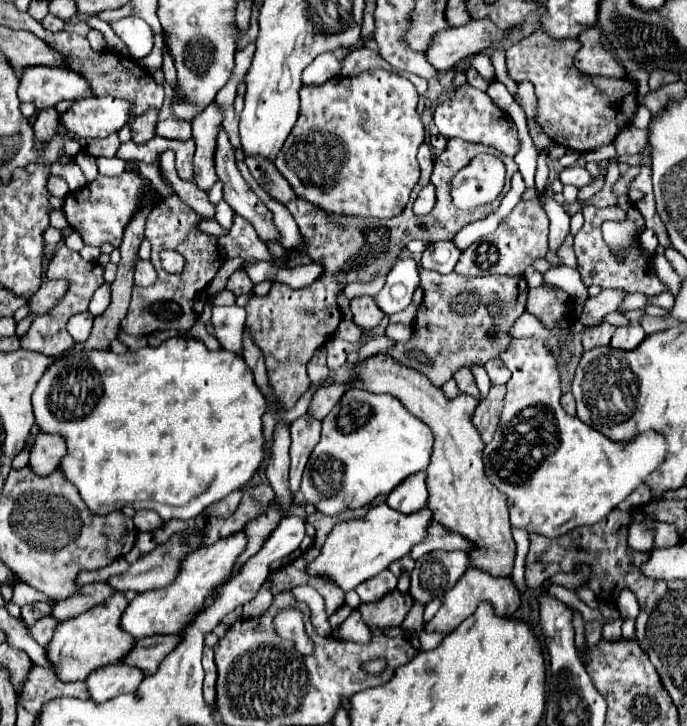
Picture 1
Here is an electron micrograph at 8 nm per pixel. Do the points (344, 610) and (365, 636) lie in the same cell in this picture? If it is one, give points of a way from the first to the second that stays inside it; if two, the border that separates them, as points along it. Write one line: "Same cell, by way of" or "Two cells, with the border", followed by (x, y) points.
Two cells, with the border (335, 631), (351, 615), (353, 610)

